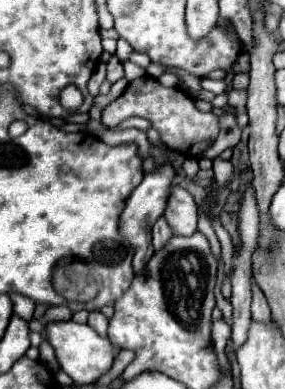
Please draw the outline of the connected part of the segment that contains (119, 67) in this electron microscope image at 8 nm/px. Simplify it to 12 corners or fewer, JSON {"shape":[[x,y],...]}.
{"shape":[[117,56],[107,62],[107,80],[123,78],[123,64]]}

